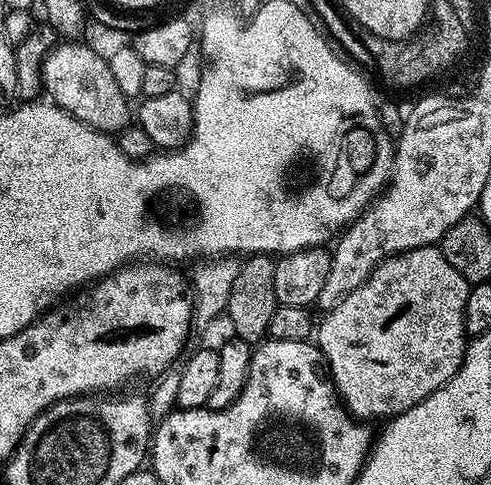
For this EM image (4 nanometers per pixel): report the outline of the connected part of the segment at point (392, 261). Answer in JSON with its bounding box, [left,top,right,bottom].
[314,246,469,421]

